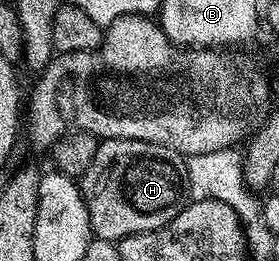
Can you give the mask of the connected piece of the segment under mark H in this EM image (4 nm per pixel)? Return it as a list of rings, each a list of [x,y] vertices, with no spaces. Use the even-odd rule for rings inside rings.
[[[103,139],[92,165],[80,177],[90,230],[97,238],[120,241],[141,231],[155,231],[181,213],[188,199],[187,160],[178,151],[139,139]]]

